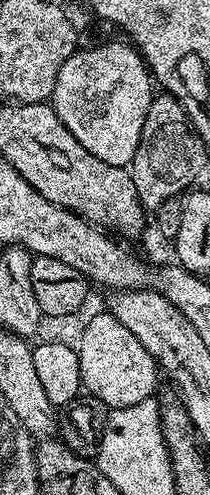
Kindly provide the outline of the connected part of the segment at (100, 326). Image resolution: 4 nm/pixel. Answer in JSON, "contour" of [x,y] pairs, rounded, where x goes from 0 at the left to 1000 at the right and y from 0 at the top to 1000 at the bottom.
{"contour":[[[495,630],[443,638],[438,651],[405,661],[405,679],[386,679],[376,697],[376,741],[386,743],[390,786],[433,796],[462,808],[481,808],[529,828],[614,824],[614,816],[671,816],[671,808],[724,802],[743,792],[738,778],[767,766],[767,749],[743,739],[729,719],[671,703],[671,687],[576,655],[524,630]]]}

